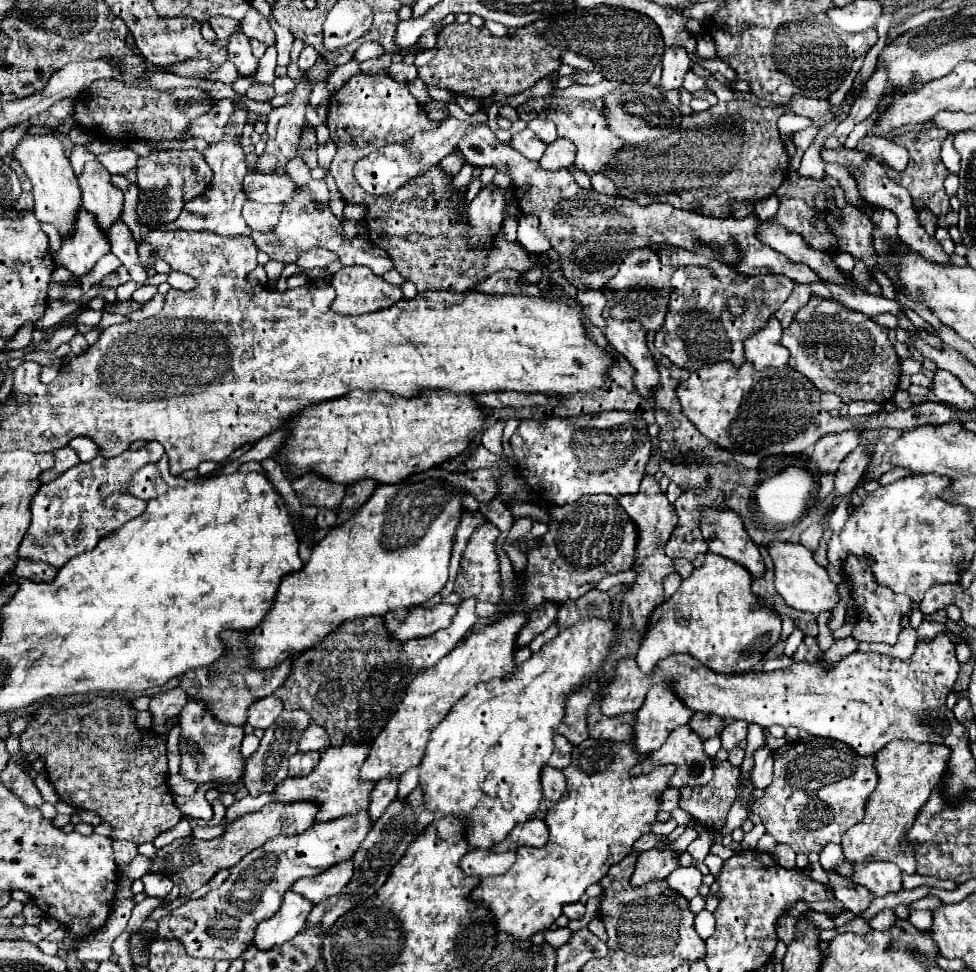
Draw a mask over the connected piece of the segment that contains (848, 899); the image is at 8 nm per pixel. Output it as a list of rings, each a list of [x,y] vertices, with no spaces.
[[[827,872],[827,874],[835,888],[837,900],[843,904],[845,910],[851,910],[853,914],[861,914],[875,900],[875,894],[869,888],[851,886],[851,884],[845,884],[845,880],[837,880],[837,876],[833,876],[833,872]]]

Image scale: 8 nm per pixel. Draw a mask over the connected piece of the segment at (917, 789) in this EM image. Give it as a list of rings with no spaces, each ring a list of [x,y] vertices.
[[[893,740],[875,756],[879,784],[865,808],[865,818],[845,832],[841,846],[851,862],[889,860],[903,872],[915,874],[915,848],[907,842],[907,830],[913,826],[919,810],[929,800],[931,790],[943,780],[951,750],[945,744],[919,744],[909,740]]]

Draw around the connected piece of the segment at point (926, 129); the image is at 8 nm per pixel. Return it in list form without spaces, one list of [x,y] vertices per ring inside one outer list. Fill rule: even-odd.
[[[923,126],[923,128],[919,128],[919,130],[911,130],[911,132],[907,132],[907,134],[893,136],[891,140],[893,140],[895,144],[903,146],[903,148],[909,152],[909,164],[907,164],[907,168],[905,168],[903,172],[893,170],[883,158],[873,158],[875,162],[879,162],[879,164],[885,168],[887,176],[889,176],[893,182],[897,182],[897,184],[901,184],[901,186],[905,186],[905,188],[909,190],[909,194],[911,194],[911,198],[913,198],[913,206],[915,206],[917,210],[921,210],[923,206],[927,206],[935,216],[943,216],[943,214],[947,214],[947,212],[951,210],[951,206],[949,206],[949,196],[947,196],[945,186],[943,186],[949,170],[943,166],[941,154],[939,154],[939,152],[941,152],[941,144],[943,144],[943,140],[945,140],[947,136],[949,136],[949,132],[939,130],[939,128],[933,128],[933,126]]]

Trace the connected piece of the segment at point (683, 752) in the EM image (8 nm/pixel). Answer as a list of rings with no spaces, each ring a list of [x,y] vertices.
[[[685,724],[675,728],[665,744],[641,762],[641,768],[643,772],[651,772],[657,766],[677,764],[679,768],[671,778],[671,786],[703,786],[713,776],[713,760],[705,754],[703,744],[705,740]]]

